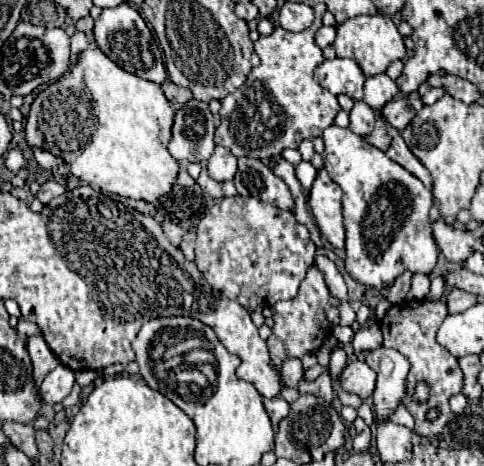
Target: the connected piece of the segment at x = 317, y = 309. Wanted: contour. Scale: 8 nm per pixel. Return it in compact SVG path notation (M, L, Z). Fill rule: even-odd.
M313 264L307 270L307 274L299 286L297 296L275 304L275 308L273 308L273 336L267 340L271 362L275 364L275 368L281 368L281 362L285 358L301 358L303 354L317 352L321 348L325 336L331 330L329 322L327 322L329 298L331 298L331 294L325 284L323 272Z

